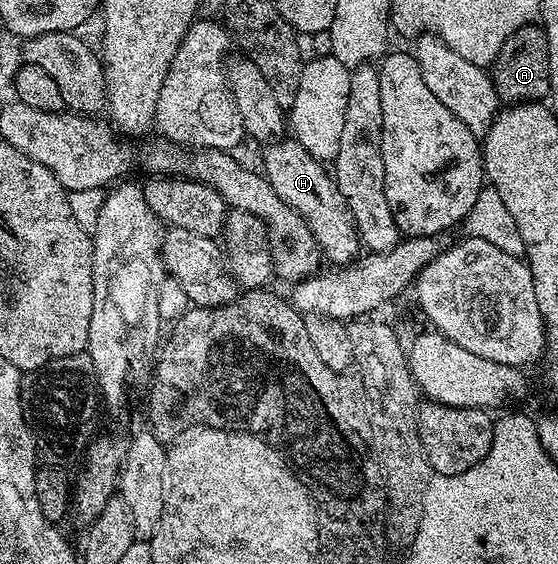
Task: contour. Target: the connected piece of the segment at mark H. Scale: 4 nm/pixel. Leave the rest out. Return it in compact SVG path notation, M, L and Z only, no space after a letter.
M292 136L267 143L263 150L264 177L268 179L274 192L278 192L278 196L282 196L282 200L306 220L310 232L314 232L314 240L318 240L321 255L327 261L329 258L336 268L355 262L362 250L360 233L356 230L356 222L352 219L346 200L337 188L329 167L310 156L310 152L306 152L306 148L302 148L302 144Z

